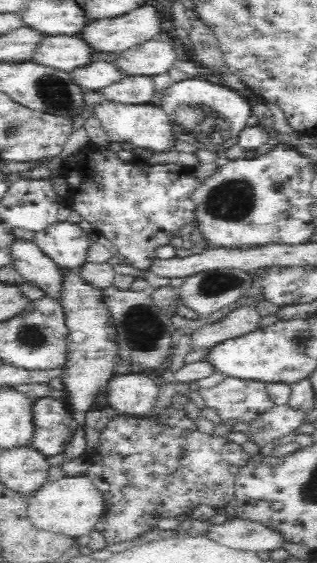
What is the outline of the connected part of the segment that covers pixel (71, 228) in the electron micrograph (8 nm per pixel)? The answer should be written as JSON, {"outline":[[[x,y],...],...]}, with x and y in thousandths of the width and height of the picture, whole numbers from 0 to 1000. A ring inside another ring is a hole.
{"outline":[[[215,393],[186,394],[151,401],[129,412],[114,412],[95,419],[107,432],[129,444],[164,458],[189,476],[249,478],[271,467],[287,430],[303,426],[303,419],[274,416],[249,403],[249,396]]]}

